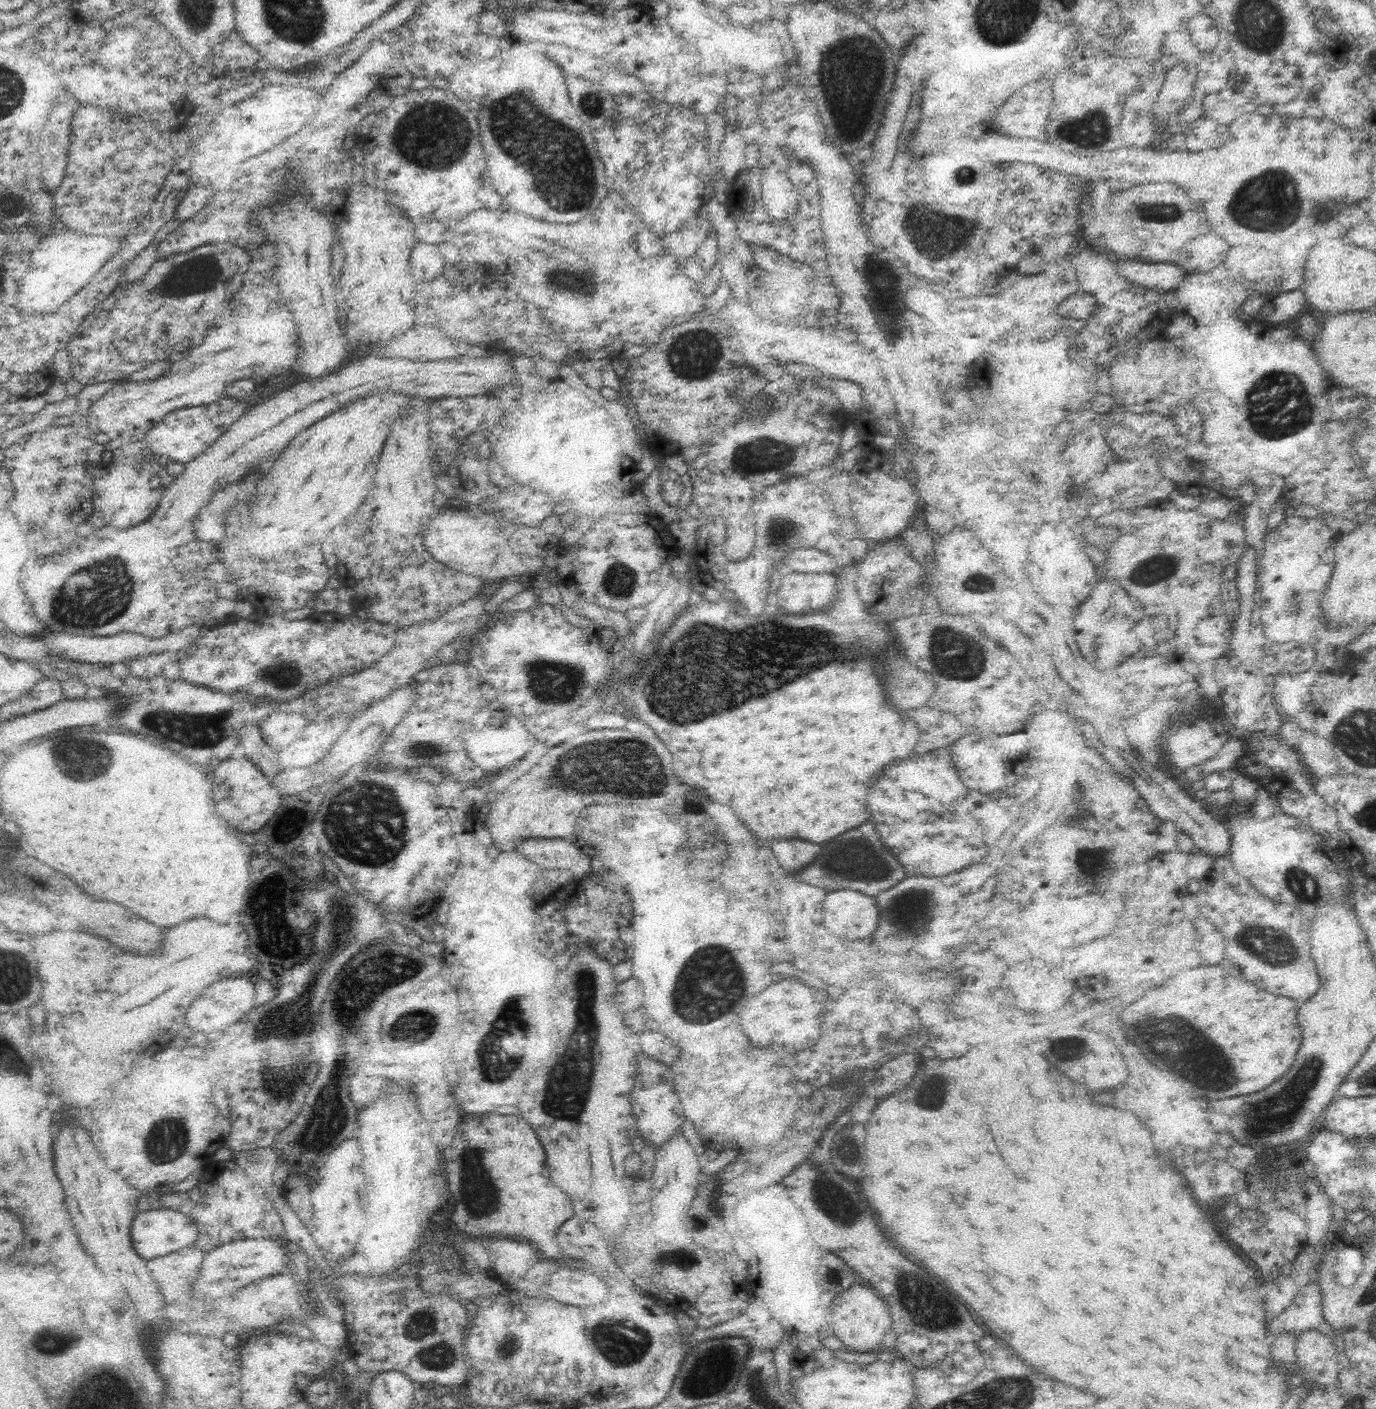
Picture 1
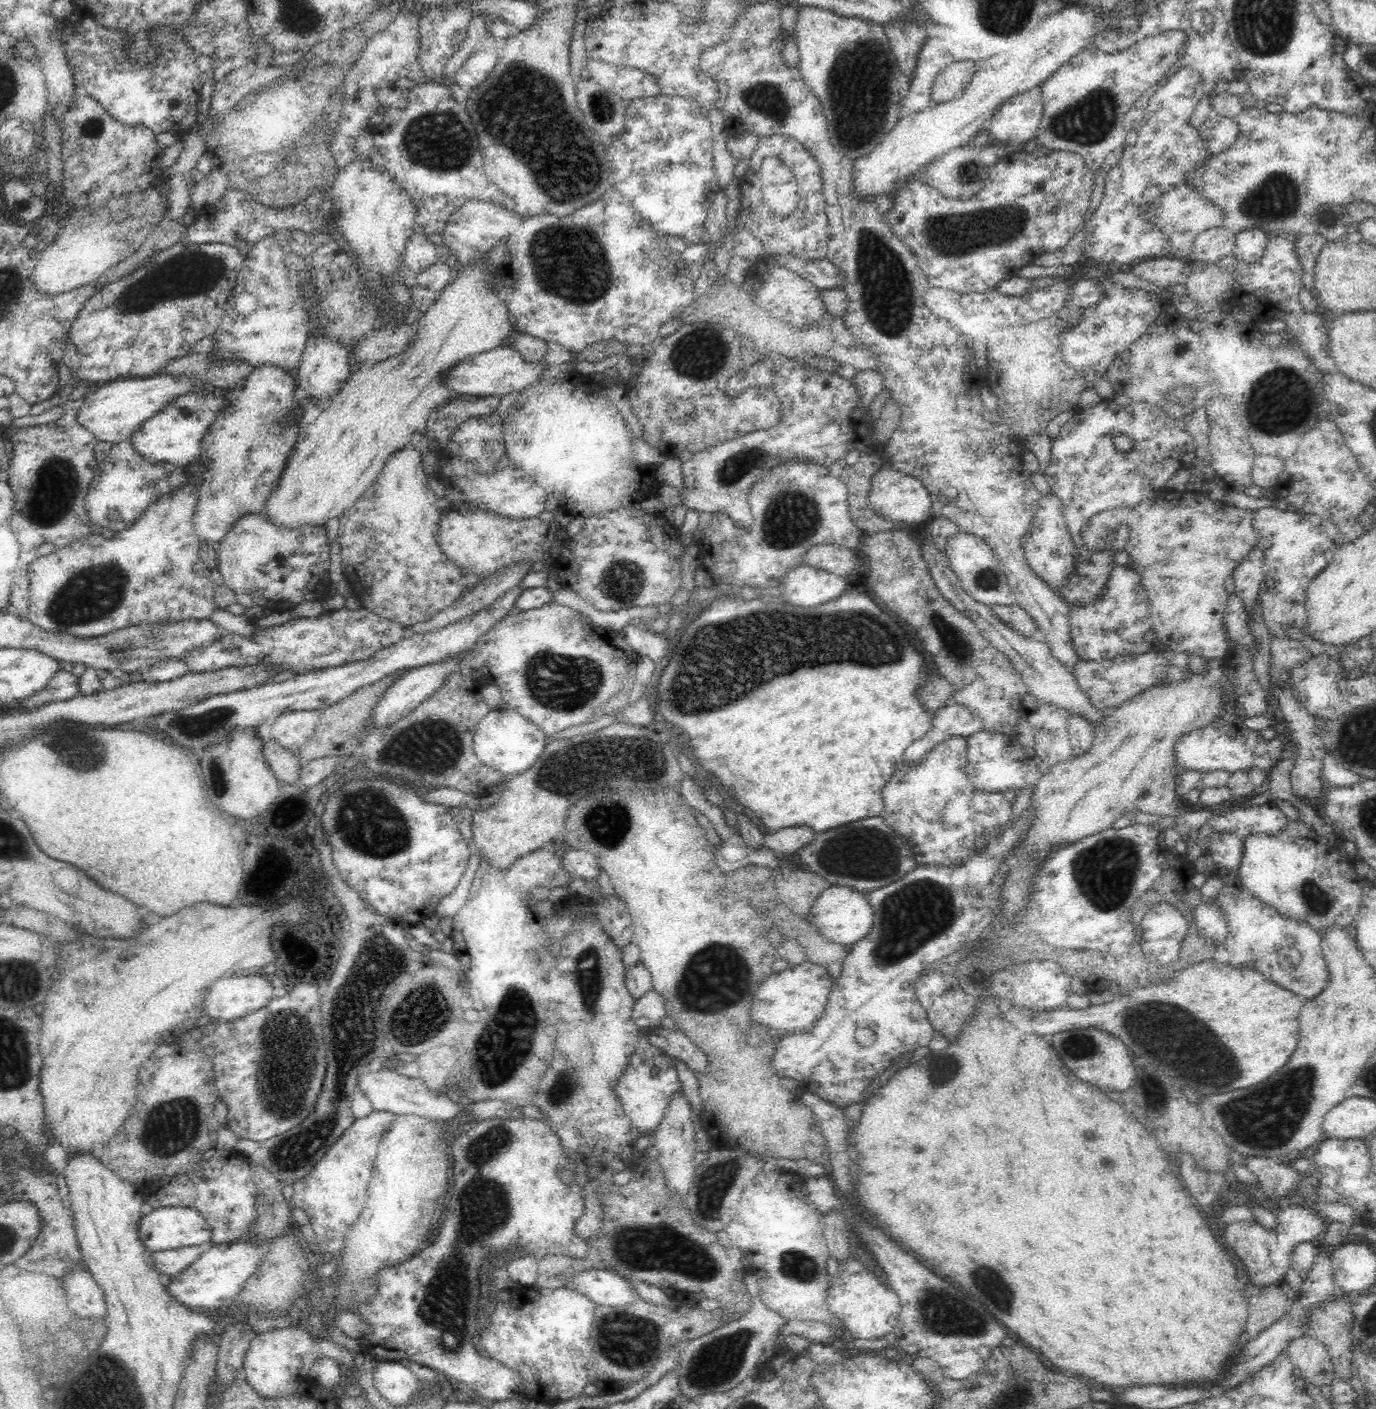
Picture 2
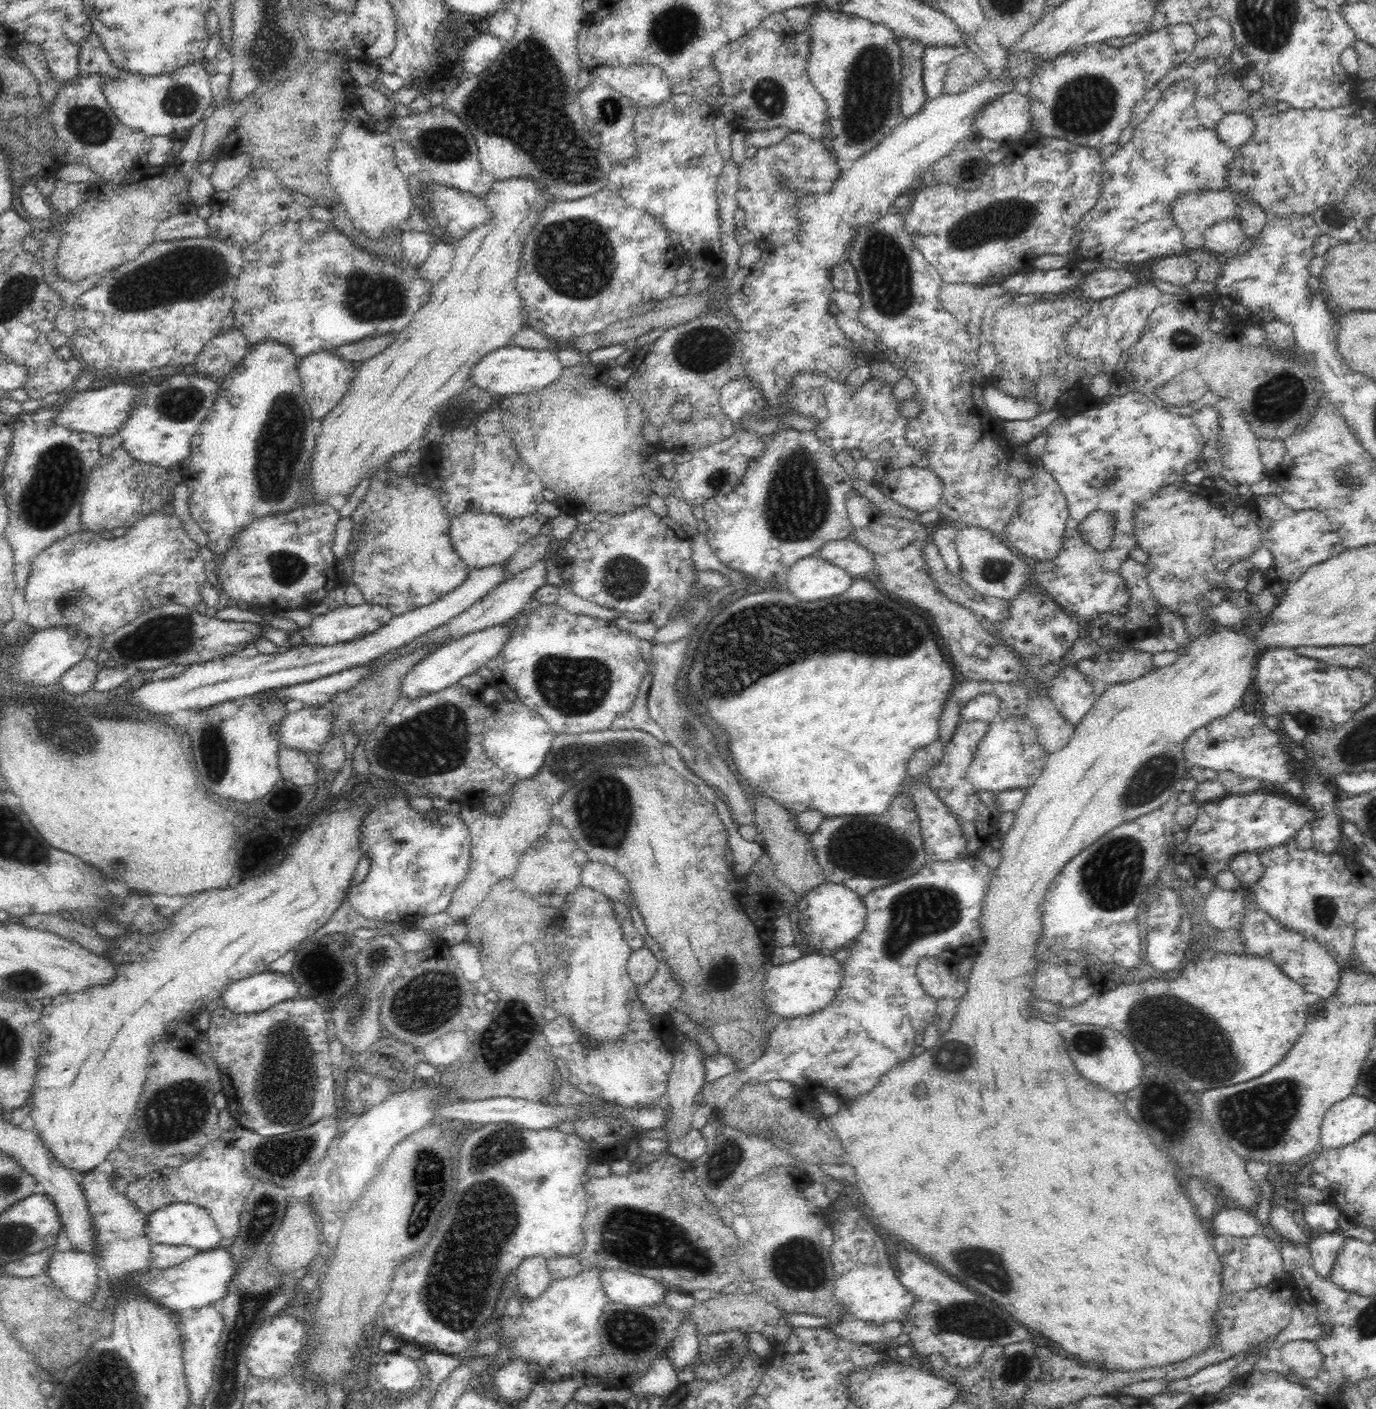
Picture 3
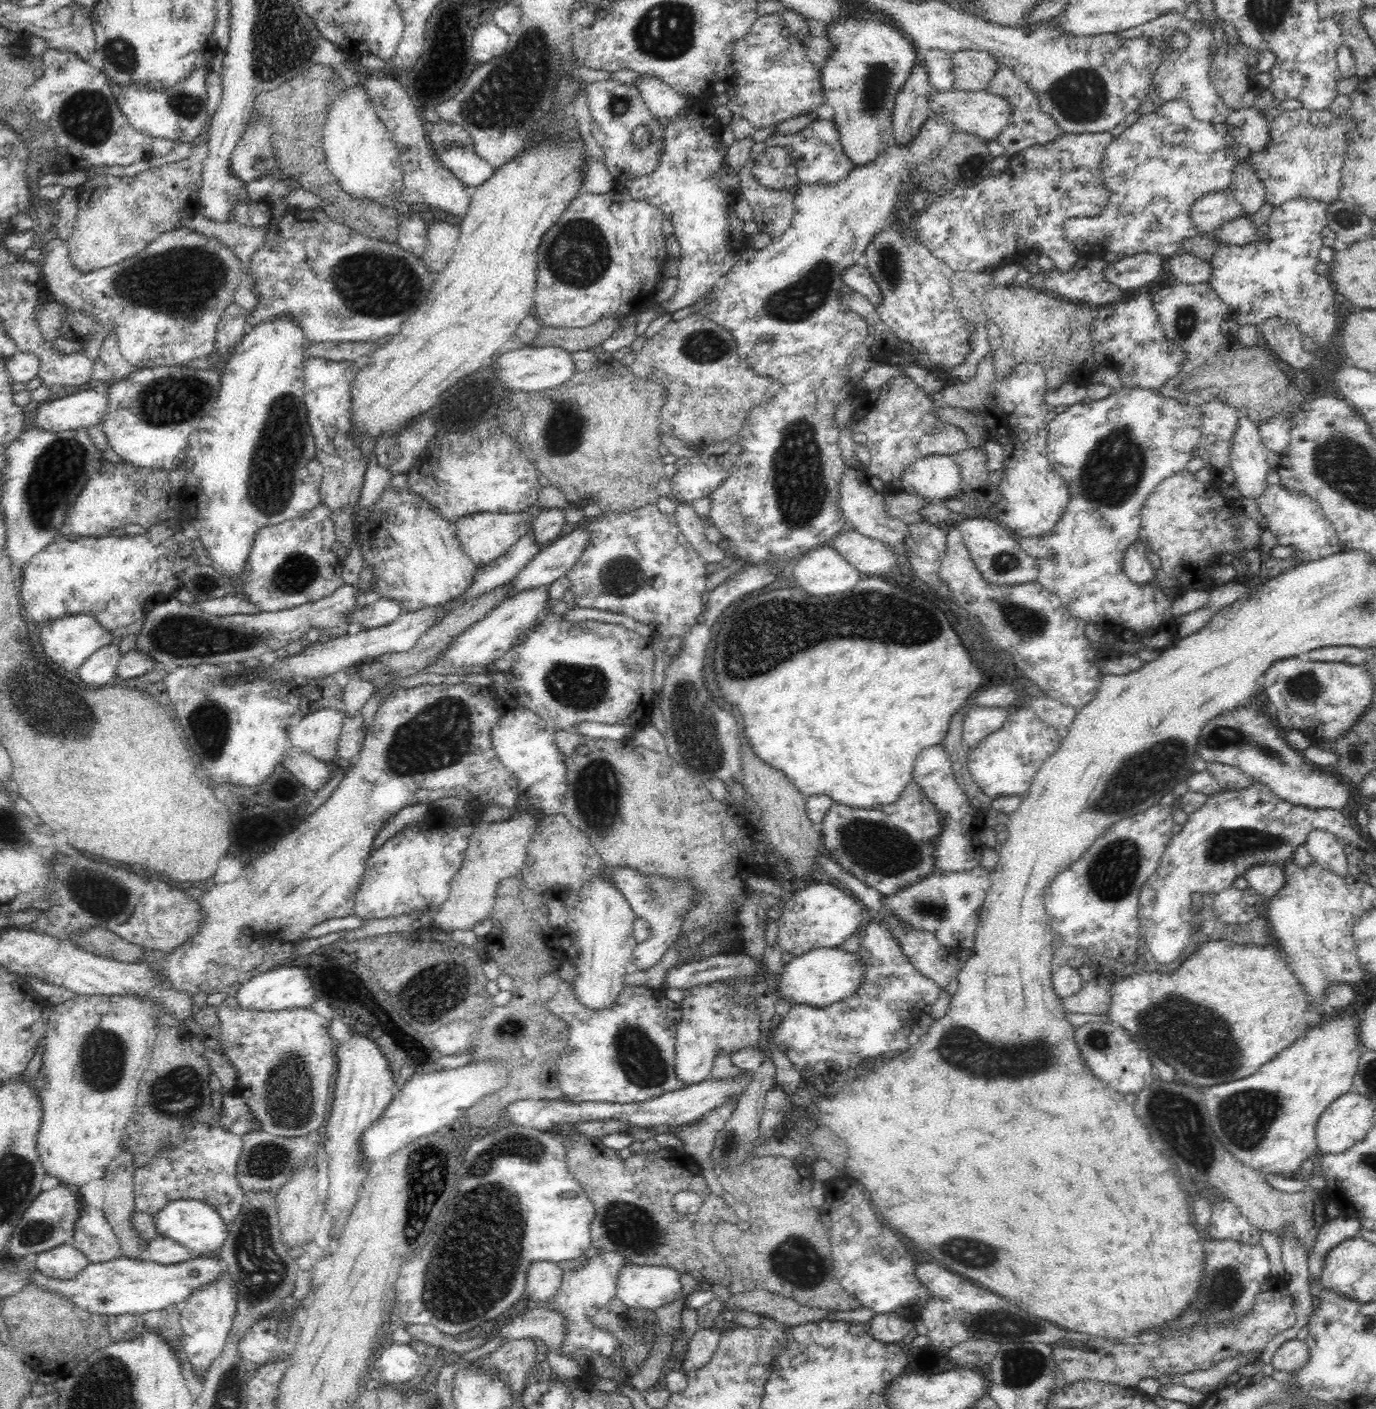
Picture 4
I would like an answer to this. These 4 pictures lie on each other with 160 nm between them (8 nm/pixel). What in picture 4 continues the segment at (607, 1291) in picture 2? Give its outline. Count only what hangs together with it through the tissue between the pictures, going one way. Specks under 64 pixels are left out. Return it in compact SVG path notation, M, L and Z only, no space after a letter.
M626 1265L618 1273L615 1297L628 1308L658 1309L679 1298L680 1277L667 1266Z

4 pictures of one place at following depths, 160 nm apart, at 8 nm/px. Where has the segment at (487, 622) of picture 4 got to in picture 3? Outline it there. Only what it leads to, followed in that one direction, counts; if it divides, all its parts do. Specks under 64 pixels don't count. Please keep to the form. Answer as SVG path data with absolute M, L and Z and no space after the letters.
M508 620L502 624L496 624L496 626L488 626L486 630L470 632L458 640L452 640L452 642L432 650L408 671L401 682L400 693L408 698L418 698L418 696L426 696L438 692L442 688L452 686L460 678L476 672L478 668L494 658L509 639L512 629L513 622Z

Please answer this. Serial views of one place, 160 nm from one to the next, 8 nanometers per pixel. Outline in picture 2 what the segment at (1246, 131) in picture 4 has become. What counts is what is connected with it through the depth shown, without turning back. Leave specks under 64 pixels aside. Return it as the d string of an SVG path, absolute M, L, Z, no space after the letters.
M1215 114L1197 127L1197 134L1202 137L1206 148L1213 155L1228 148L1235 141L1239 130L1236 118Z

